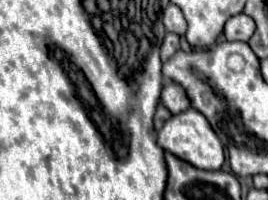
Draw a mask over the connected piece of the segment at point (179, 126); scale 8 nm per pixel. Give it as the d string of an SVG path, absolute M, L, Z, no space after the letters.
M192 107L178 113L178 115L174 115L172 119L168 119L164 123L164 127L158 133L158 145L164 151L176 155L178 159L182 159L182 161L186 161L186 163L190 163L190 165L194 165L198 169L216 171L216 169L220 169L224 165L224 145L216 137L216 133L210 127L208 119L200 111L196 111Z

